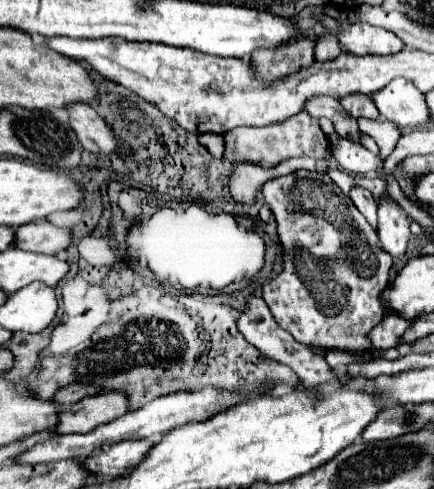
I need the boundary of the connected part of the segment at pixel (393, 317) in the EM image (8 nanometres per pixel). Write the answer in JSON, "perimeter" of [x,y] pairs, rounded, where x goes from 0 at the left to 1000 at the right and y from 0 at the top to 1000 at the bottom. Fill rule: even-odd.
{"perimeter":[[[892,638],[892,646],[869,663],[864,675],[855,675],[855,699],[864,712],[906,712],[924,703],[919,695],[929,683],[947,671],[952,654],[924,650],[915,638]]]}

